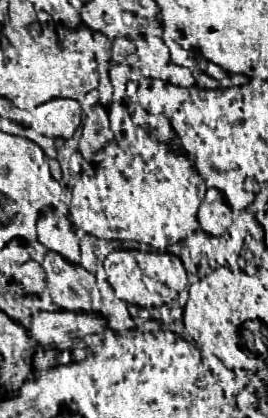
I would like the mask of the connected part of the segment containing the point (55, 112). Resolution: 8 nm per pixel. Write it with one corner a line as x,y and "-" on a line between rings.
50,99
32,111
30,129
38,135
48,135
66,141
82,125
80,103
74,99

